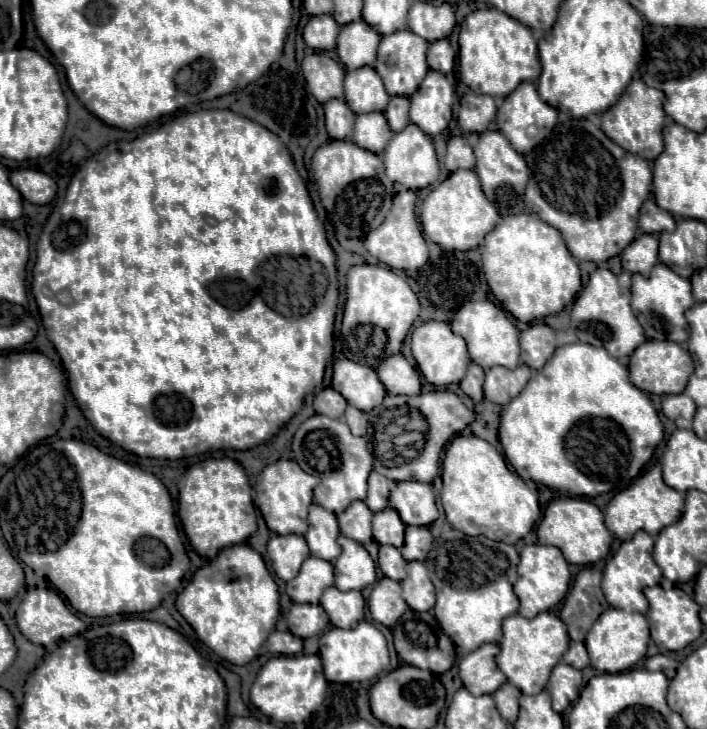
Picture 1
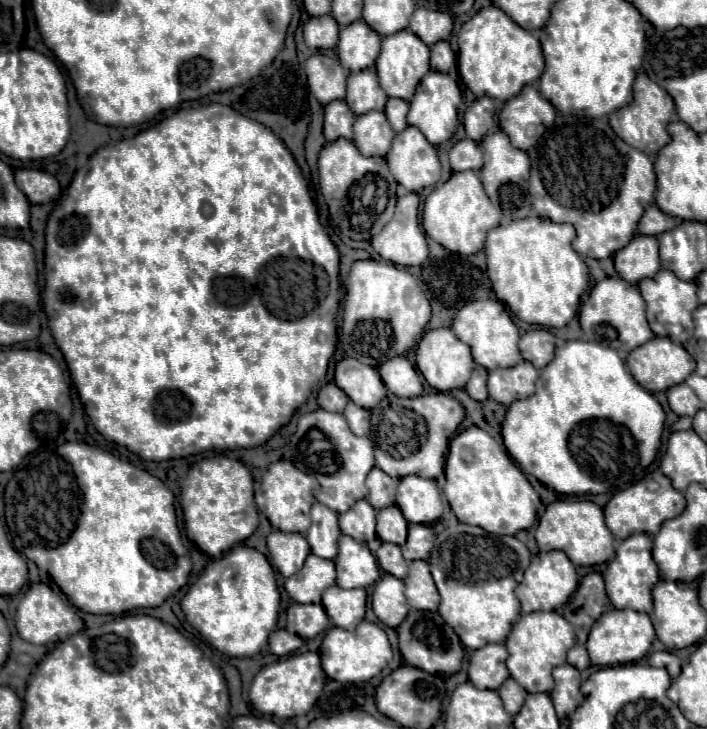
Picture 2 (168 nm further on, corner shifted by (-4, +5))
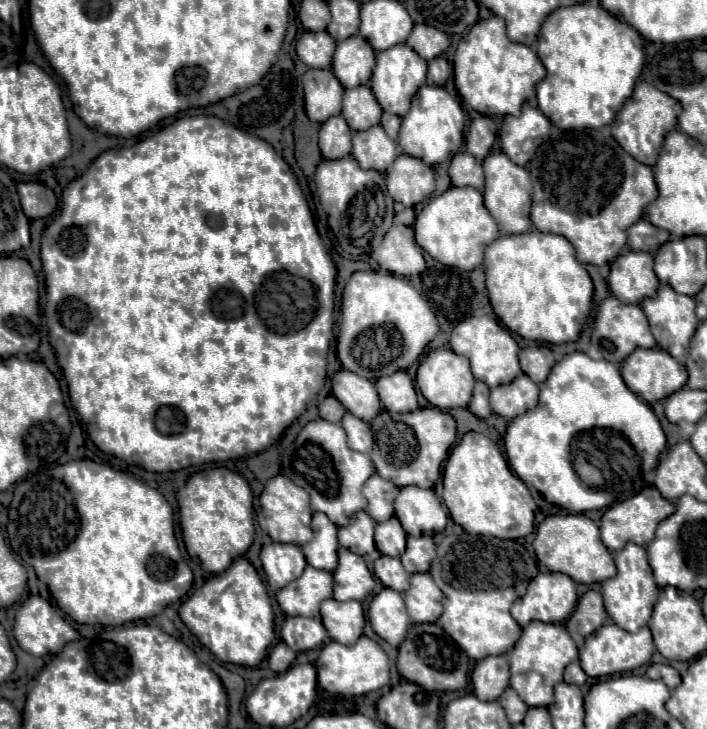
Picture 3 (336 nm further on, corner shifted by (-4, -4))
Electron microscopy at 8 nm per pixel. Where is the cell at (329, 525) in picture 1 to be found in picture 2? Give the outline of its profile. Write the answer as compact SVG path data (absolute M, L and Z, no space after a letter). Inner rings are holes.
M314 503L310 519L312 525L306 533L306 539L312 553L322 559L334 559L338 551L338 539L342 535L338 527L338 513L322 503Z

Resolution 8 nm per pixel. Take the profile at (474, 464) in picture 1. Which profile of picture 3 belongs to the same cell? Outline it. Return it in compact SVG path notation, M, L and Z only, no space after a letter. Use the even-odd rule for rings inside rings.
M468 432L450 452L444 465L444 504L456 524L468 534L496 536L504 540L524 538L535 531L535 511L538 506L526 484L514 476L508 462L498 450L498 444L484 434Z

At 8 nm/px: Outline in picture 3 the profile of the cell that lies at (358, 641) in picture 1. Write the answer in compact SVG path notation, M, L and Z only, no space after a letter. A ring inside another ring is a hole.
M360 636L360 640L352 646L336 644L334 640L328 642L318 660L314 662L316 672L318 672L318 686L332 692L332 694L342 694L342 696L362 696L372 690L378 690L390 682L390 666L388 666L388 656L382 650L382 646L368 638Z

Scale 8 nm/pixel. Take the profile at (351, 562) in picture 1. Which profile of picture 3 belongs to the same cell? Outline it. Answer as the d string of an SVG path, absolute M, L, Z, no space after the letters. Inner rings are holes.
M340 548L338 550L338 568L334 570L334 598L336 600L360 600L362 602L366 596L370 596L374 586L376 586L374 576L368 570L364 558L356 556L348 548Z

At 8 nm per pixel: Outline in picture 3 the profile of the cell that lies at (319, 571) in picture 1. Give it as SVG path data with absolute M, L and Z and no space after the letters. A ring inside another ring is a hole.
M312 566L304 568L304 574L288 584L288 588L278 590L276 600L288 616L318 616L320 602L332 598L332 574Z

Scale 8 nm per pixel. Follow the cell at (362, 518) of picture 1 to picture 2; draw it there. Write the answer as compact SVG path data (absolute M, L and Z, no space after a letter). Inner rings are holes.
M364 499L356 501L346 513L340 515L338 521L340 521L340 531L356 539L358 543L370 543L376 539L376 531L374 531L376 511Z

